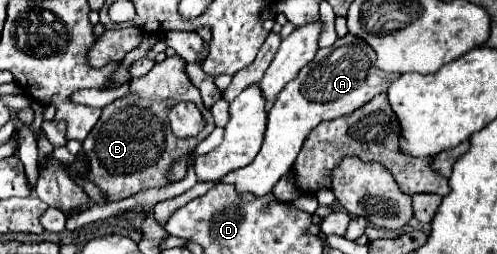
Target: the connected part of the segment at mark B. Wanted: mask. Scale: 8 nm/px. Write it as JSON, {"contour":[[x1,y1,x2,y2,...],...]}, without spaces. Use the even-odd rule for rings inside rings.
{"contour":[[179,55,167,57,165,61,155,63,147,75,131,79,129,91,103,107,99,121,83,141,83,155,89,161,89,172,82,178,97,183,107,195,107,201,121,201,147,187,163,187,167,185,165,175,171,163,195,149,213,129,211,111,205,109,199,89,189,81,185,61],[183,101,197,105,203,113,205,127,195,137,179,139,167,125,167,109]]}

